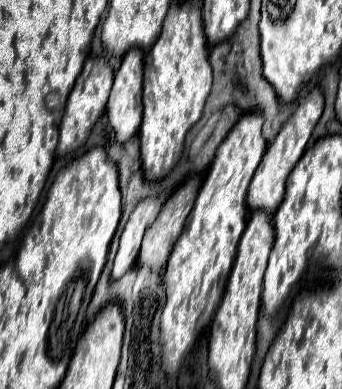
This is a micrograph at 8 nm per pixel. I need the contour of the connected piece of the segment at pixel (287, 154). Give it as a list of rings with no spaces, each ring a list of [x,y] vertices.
[[[313,89],[297,107],[297,111],[289,117],[289,121],[283,125],[283,129],[279,131],[279,135],[275,137],[273,143],[269,143],[267,153],[263,155],[263,163],[259,163],[253,181],[249,185],[249,193],[247,193],[247,205],[249,209],[261,209],[267,215],[273,215],[277,211],[277,207],[281,205],[281,199],[285,195],[285,183],[289,173],[293,171],[293,167],[297,165],[297,161],[301,159],[305,145],[311,137],[311,131],[315,127],[315,123],[319,121],[323,113],[323,95],[319,89]]]

